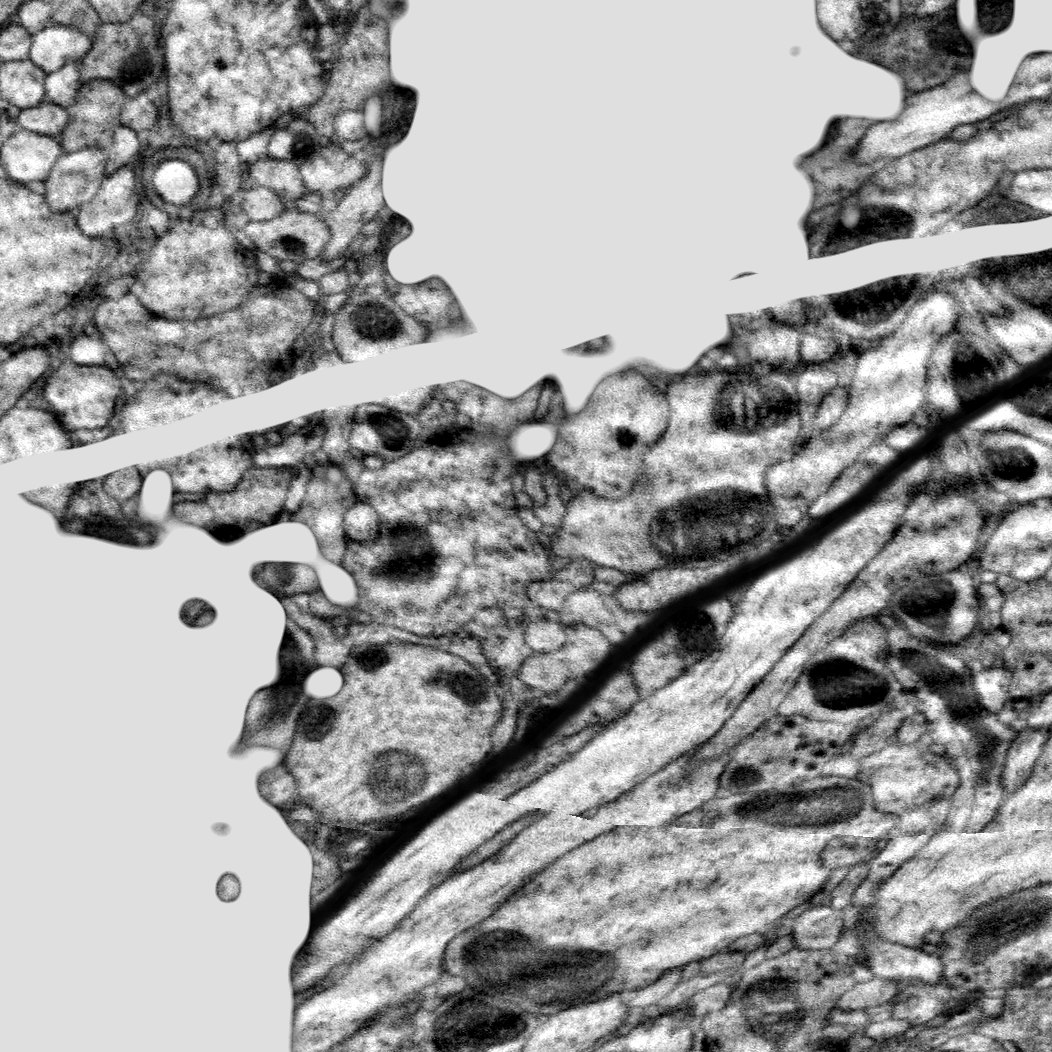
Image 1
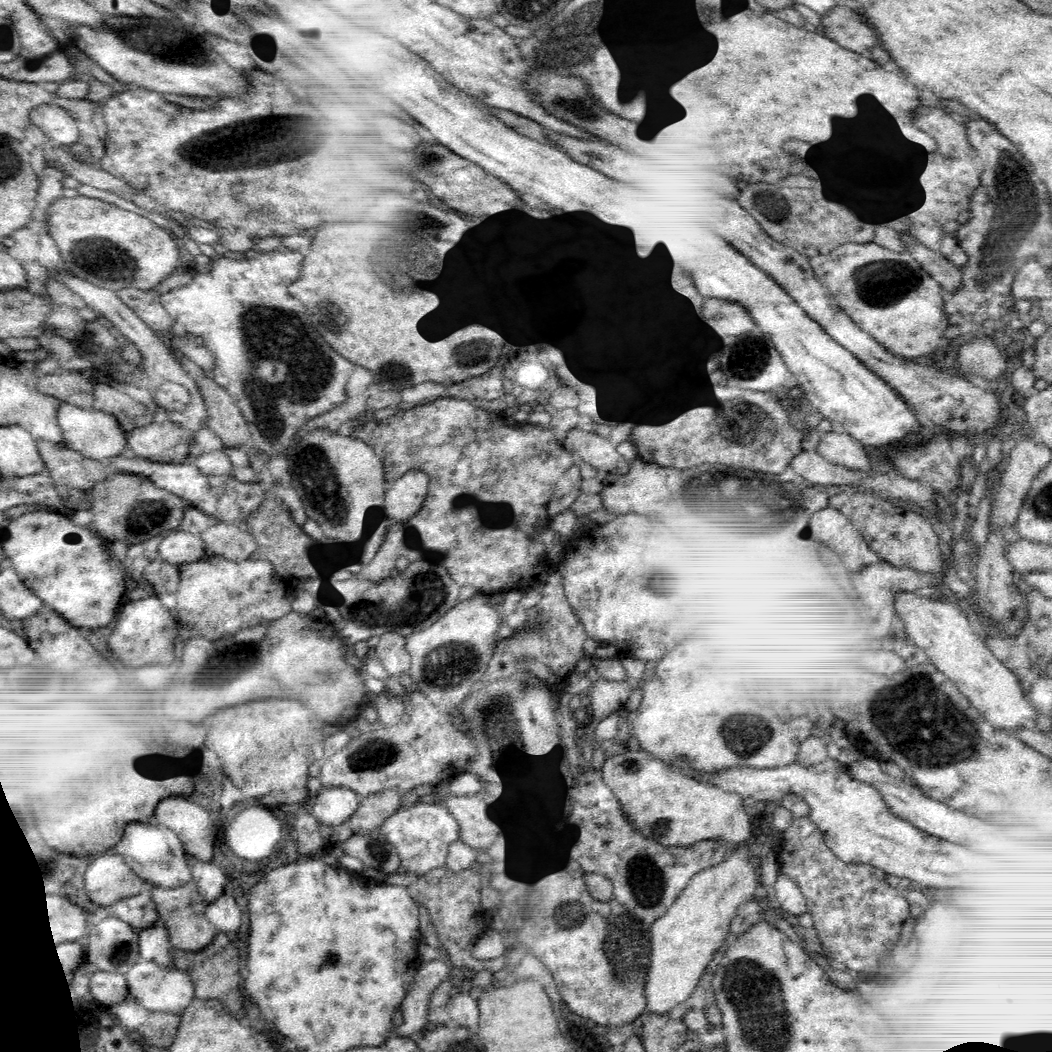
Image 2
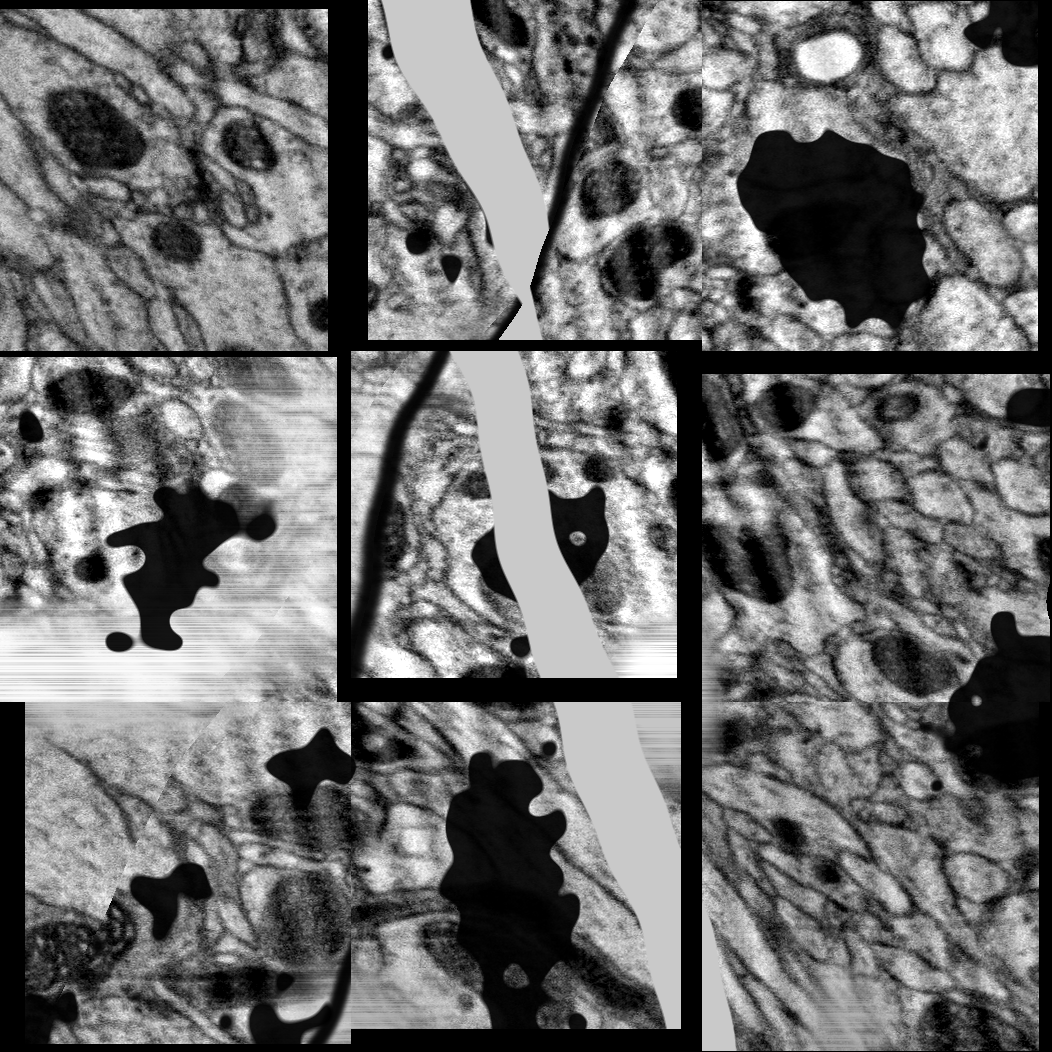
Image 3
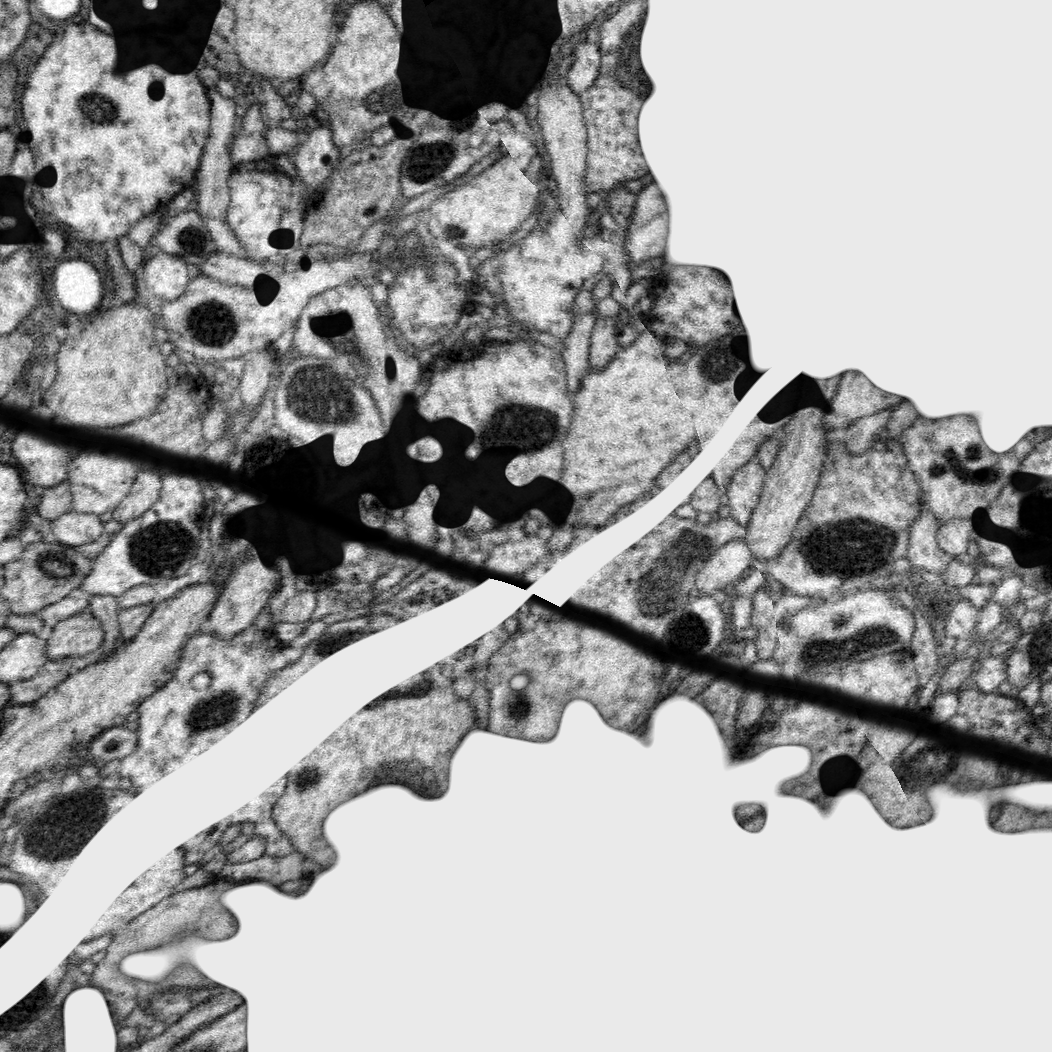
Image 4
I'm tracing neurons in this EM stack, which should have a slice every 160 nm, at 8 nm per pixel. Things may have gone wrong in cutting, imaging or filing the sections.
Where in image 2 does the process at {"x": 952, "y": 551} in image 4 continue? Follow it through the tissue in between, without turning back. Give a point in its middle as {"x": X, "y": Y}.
{"x": 1026, "y": 459}

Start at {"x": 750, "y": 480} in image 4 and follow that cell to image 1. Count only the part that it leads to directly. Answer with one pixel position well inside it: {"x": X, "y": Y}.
{"x": 888, "y": 385}

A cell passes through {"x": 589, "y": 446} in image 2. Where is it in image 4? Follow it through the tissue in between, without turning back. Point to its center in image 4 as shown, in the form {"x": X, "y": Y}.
{"x": 502, "y": 561}

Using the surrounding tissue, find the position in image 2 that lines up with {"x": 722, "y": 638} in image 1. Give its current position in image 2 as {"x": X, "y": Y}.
{"x": 767, "y": 346}

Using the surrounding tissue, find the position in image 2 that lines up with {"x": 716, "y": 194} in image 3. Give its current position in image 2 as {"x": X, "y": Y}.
{"x": 326, "y": 678}

